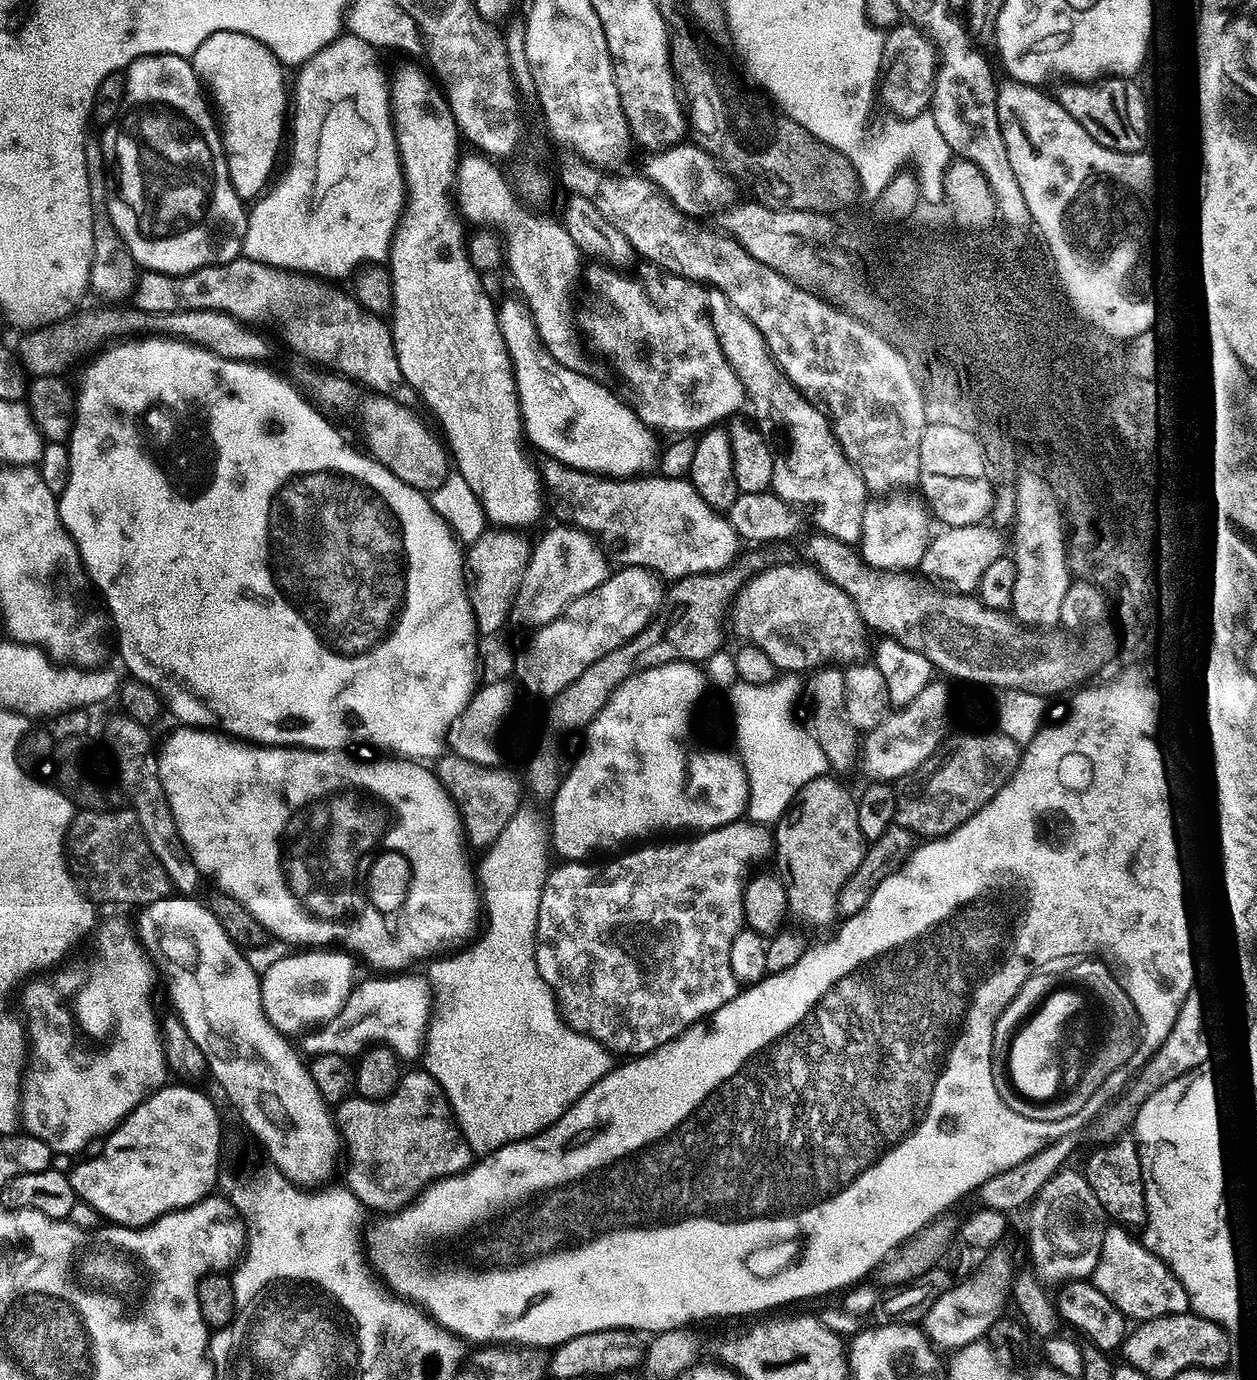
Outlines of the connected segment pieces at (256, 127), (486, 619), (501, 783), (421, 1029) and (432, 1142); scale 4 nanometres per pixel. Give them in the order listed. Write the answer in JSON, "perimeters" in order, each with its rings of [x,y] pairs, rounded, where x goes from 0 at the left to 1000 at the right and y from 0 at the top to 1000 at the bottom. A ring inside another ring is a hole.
{"perimeters":[[[[189,23],[167,25],[151,43],[156,56],[170,76],[183,132],[192,143],[202,143],[214,133],[220,101],[224,96],[223,80],[228,78],[227,50],[210,32]]],[[[395,386],[396,387],[386,386],[379,389],[374,394],[371,401],[375,404],[380,421],[375,427],[375,435],[374,434],[374,443],[377,447],[377,452],[382,457],[391,457],[394,452],[398,452],[405,449],[405,442],[408,438],[413,423],[415,422],[416,414],[418,413],[421,401],[413,400],[414,394],[410,391],[410,388],[404,386]]],[[[360,545],[354,546],[345,555],[350,569],[364,586],[370,604],[382,616],[387,615],[414,584],[412,571],[408,564],[399,557],[383,557]]],[[[305,706],[303,710],[290,710],[281,715],[277,725],[266,738],[241,749],[243,766],[269,764],[278,767],[299,756],[308,758],[319,769],[328,768],[335,763],[337,749],[344,730],[344,722],[337,707]]],[[[332,775],[332,777],[322,776],[319,779],[317,786],[315,787],[315,791],[311,794],[308,794],[306,797],[291,797],[289,794],[278,793],[276,797],[273,797],[270,800],[267,801],[266,811],[267,819],[272,827],[273,837],[277,837],[277,847],[274,849],[274,856],[273,855],[273,857],[277,863],[280,864],[282,868],[285,868],[287,874],[290,876],[297,875],[299,880],[311,880],[316,876],[321,875],[321,873],[327,872],[341,858],[347,855],[352,855],[354,852],[362,852],[368,849],[377,841],[377,836],[373,833],[372,829],[369,828],[357,804],[355,802],[355,798],[350,788],[347,786],[347,783],[337,775]]]]}

